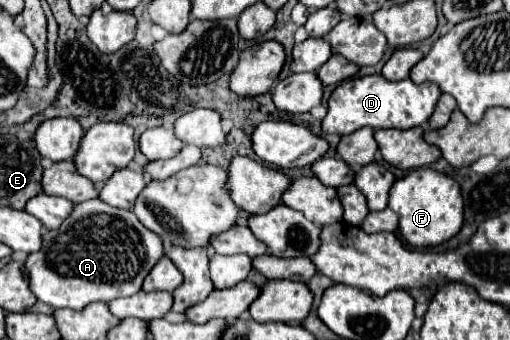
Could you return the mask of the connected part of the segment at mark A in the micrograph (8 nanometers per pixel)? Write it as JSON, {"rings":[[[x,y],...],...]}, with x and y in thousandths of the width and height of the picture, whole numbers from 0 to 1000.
{"rings":[[[186,579],[182,591],[163,591],[159,603],[147,597],[143,626],[120,656],[116,674],[88,679],[80,732],[73,744],[57,744],[49,768],[49,791],[57,803],[57,850],[76,885],[96,891],[108,909],[135,903],[155,915],[182,885],[210,891],[229,874],[265,868],[276,850],[276,832],[288,815],[288,803],[316,756],[320,756],[316,703],[300,691],[292,674],[284,674],[257,621],[218,609],[202,597],[194,579]]]}

